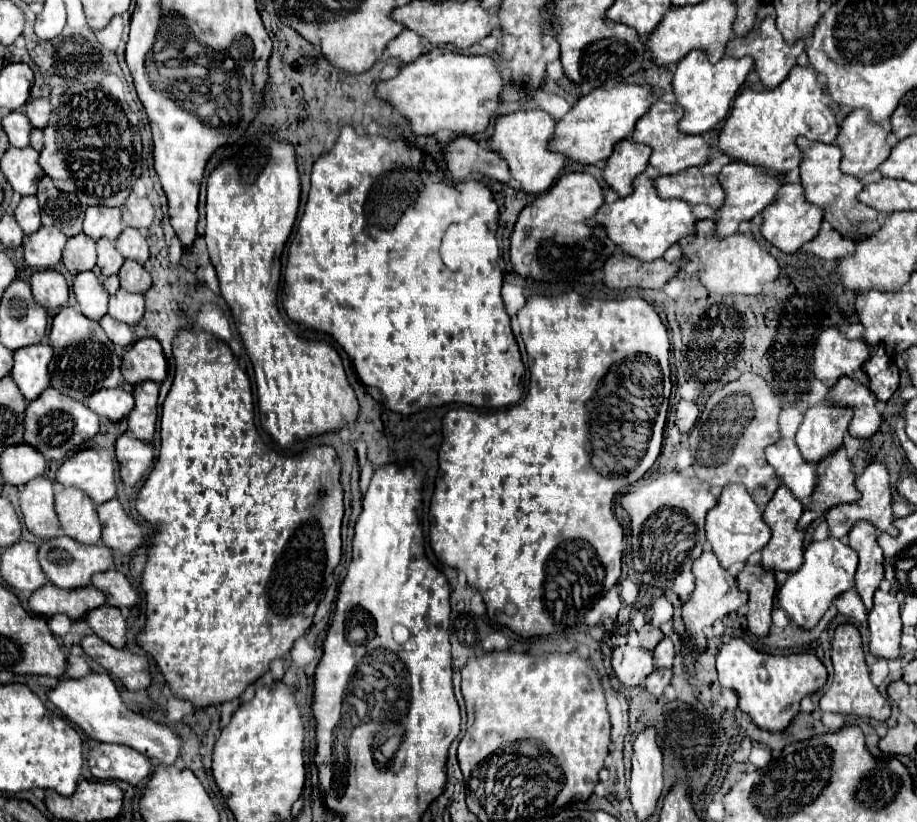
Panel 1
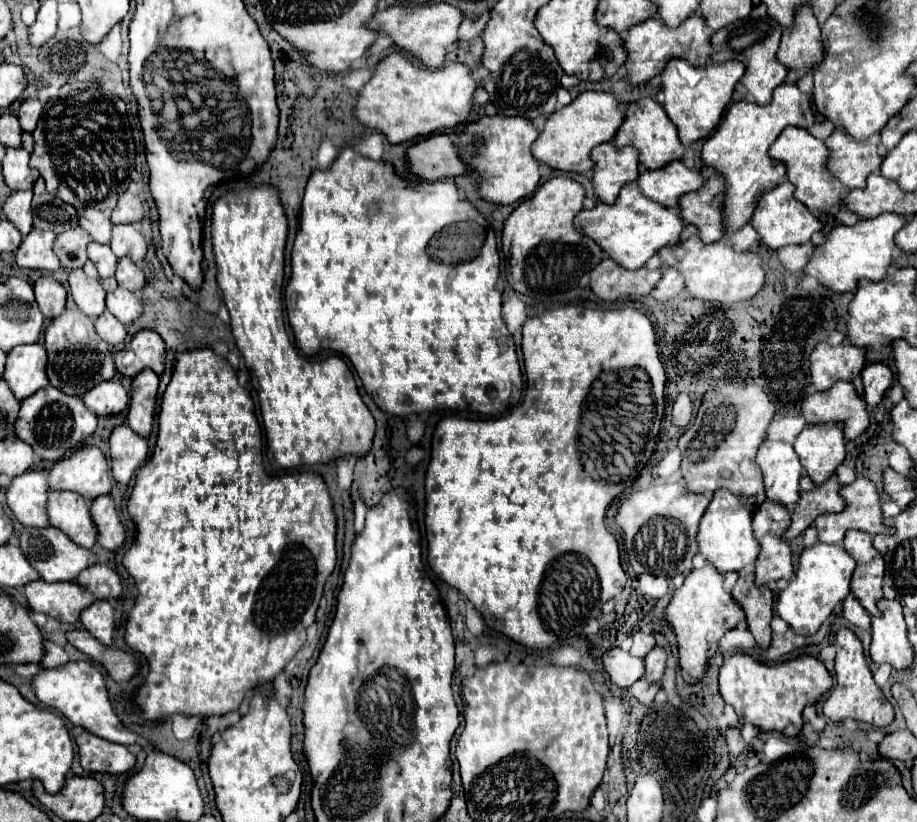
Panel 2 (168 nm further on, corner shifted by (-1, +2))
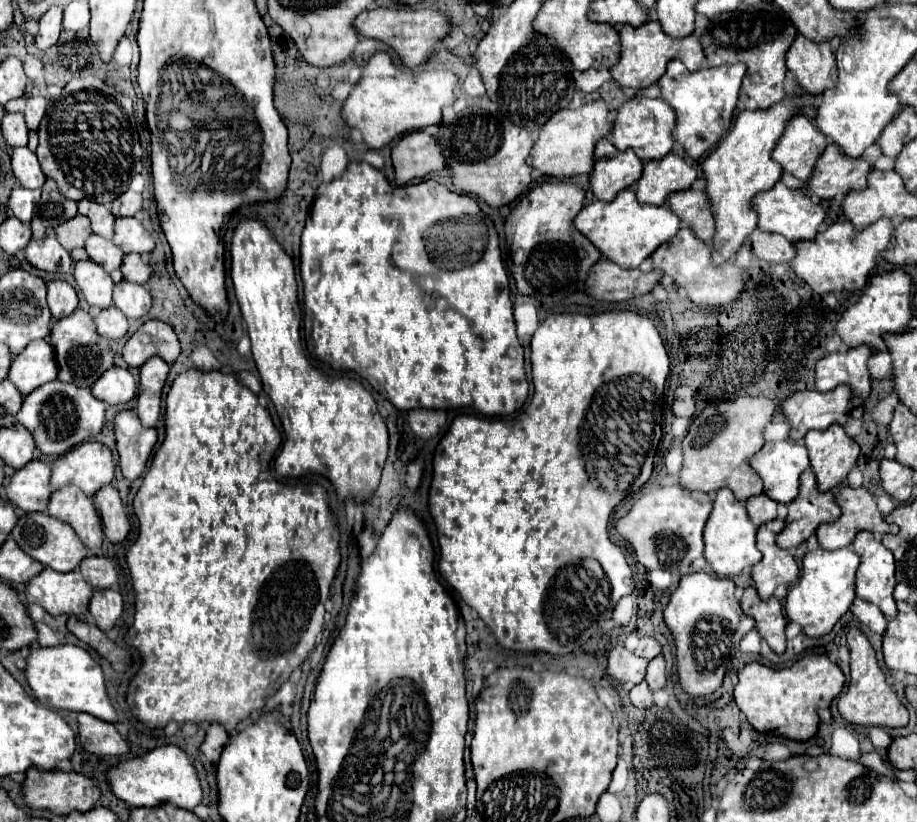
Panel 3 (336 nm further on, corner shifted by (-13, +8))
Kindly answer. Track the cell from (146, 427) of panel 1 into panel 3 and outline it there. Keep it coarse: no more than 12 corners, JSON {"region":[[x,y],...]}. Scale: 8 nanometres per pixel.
{"region":[[150,357],[140,367],[138,417],[156,427],[168,363]]}

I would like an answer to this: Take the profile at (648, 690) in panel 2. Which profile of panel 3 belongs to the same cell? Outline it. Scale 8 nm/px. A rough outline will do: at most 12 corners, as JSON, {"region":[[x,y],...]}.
{"region":[[646,683],[630,691],[634,707],[652,707],[652,691]]}

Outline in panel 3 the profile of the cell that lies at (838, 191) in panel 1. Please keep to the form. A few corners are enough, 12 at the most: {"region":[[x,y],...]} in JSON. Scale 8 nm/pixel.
{"region":[[804,115],[788,119],[772,159],[806,183],[826,137]]}

